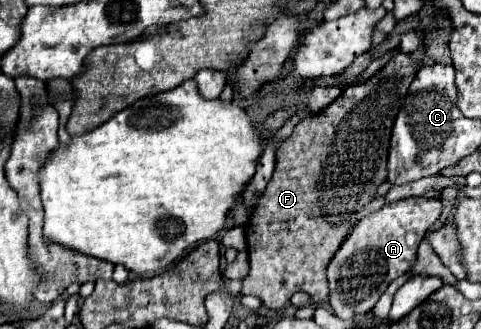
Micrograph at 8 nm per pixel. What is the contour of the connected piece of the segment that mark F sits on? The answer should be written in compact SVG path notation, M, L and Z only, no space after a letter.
M397 52L385 68L373 74L367 82L345 88L343 94L331 106L327 106L327 110L313 114L311 120L299 122L293 134L279 144L275 172L267 188L261 192L257 206L251 214L251 220L245 226L251 268L249 274L243 278L241 294L257 296L263 302L263 306L271 310L283 308L295 292L309 294L311 302L329 300L327 264L339 250L351 226L355 224L357 212L361 212L363 206L375 200L377 188L387 178L391 130L401 108L401 102L411 82L415 80L417 62L419 52Z

